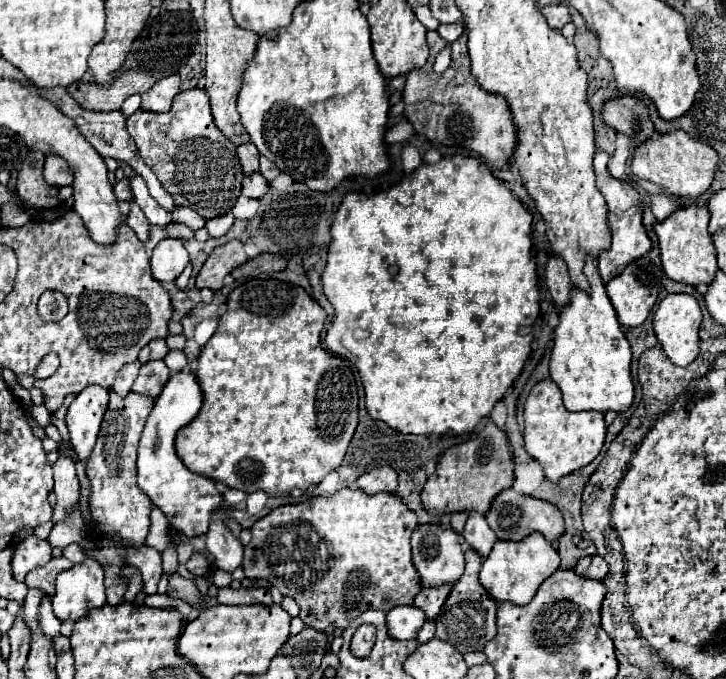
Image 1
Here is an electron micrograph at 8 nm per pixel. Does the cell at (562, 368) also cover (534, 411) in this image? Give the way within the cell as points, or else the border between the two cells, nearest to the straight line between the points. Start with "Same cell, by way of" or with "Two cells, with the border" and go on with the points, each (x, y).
Two cells, with the border (550, 378), (560, 388), (564, 407), (568, 411), (595, 411), (603, 413), (604, 416)

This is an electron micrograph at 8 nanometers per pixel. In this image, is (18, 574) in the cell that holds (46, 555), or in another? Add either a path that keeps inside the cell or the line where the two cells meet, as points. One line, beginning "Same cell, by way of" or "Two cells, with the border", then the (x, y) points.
Same cell, by way of (30, 562)

